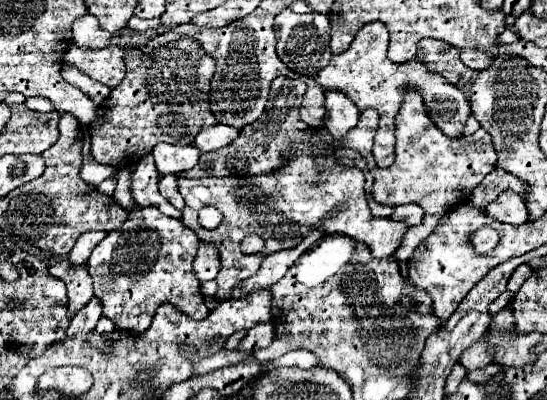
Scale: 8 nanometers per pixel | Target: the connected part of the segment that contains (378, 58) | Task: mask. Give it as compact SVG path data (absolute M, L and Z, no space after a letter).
M369 23L365 25L357 37L353 39L351 47L345 53L333 55L329 65L323 67L317 73L317 83L319 85L333 85L333 89L345 93L361 111L363 109L377 109L381 119L379 119L379 131L375 135L375 145L373 145L373 155L379 167L389 167L395 159L395 135L393 135L393 119L403 103L405 89L417 89L423 99L429 117L433 123L449 137L459 137L467 117L471 115L471 105L465 97L465 93L447 81L443 77L433 75L427 71L427 67L419 61L409 61L405 65L397 65L387 59L387 45L389 45L389 33L385 25L379 23Z

